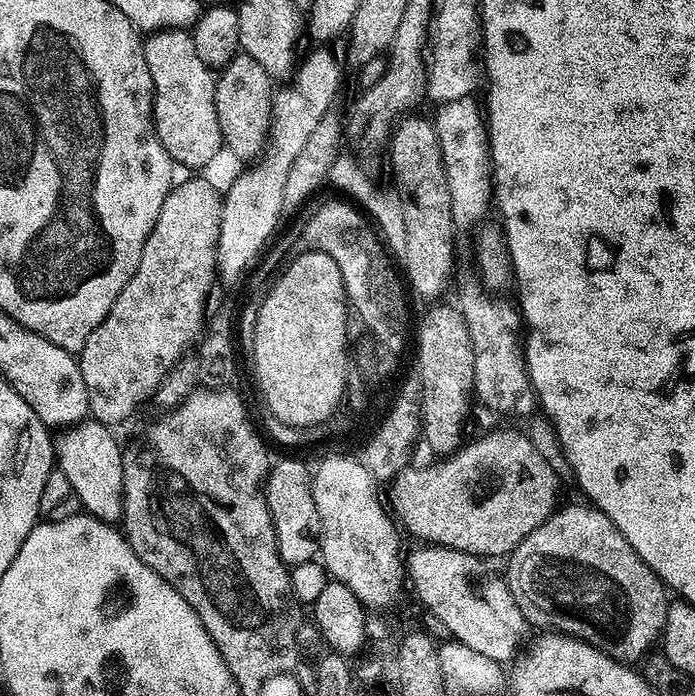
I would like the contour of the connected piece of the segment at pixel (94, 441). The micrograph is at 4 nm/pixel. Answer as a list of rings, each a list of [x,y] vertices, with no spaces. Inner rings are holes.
[[[85,418],[78,424],[65,427],[59,433],[54,444],[54,460],[58,470],[66,474],[70,486],[74,486],[74,494],[78,494],[80,507],[89,516],[105,520],[107,524],[115,525],[124,515],[124,454],[122,444],[116,441],[116,436],[107,424],[99,424],[97,420]]]

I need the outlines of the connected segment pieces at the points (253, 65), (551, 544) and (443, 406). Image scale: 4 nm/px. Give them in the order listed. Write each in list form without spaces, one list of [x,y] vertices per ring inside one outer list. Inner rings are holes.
[[[238,54],[216,76],[214,106],[218,110],[218,126],[224,135],[224,148],[240,160],[252,162],[261,155],[269,141],[272,122],[274,81],[254,58]]]
[[[583,503],[557,507],[546,522],[542,522],[542,526],[535,528],[510,553],[506,560],[510,594],[533,629],[577,636],[621,662],[639,661],[655,645],[652,643],[661,639],[670,603],[669,593],[654,570],[642,562],[634,546],[622,538],[614,522],[593,508],[591,503]]]
[[[437,303],[416,332],[416,364],[422,380],[422,440],[436,456],[452,455],[465,443],[464,423],[474,405],[474,346],[459,307]]]

